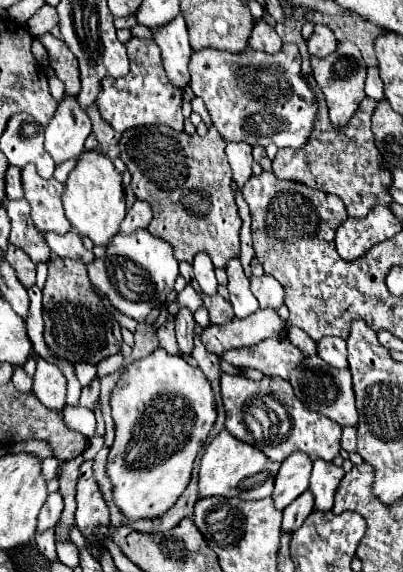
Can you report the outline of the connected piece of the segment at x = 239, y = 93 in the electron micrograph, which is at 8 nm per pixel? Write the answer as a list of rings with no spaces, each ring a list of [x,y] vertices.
[[[284,43],[274,55],[252,49],[242,53],[202,49],[190,57],[190,87],[202,97],[212,125],[226,141],[246,141],[252,147],[266,147],[272,141],[278,147],[300,149],[310,141],[320,111],[300,65],[302,57],[294,43]]]

